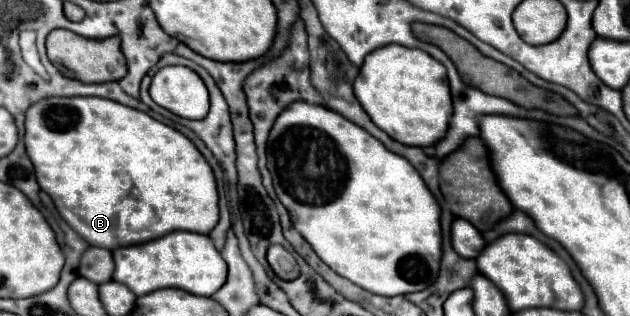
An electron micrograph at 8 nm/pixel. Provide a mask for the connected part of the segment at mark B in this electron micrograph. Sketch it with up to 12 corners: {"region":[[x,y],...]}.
{"region":[[44,98],[24,146],[90,246],[218,222],[212,168],[108,98]]}

